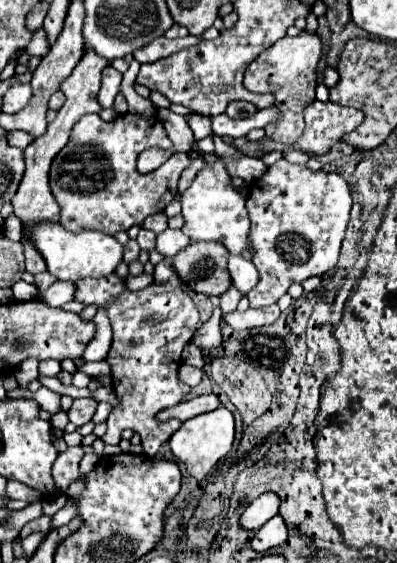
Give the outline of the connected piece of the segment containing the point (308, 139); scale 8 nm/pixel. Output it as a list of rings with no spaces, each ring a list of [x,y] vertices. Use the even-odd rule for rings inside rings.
[[[312,101],[304,109],[304,133],[300,137],[300,149],[308,155],[324,155],[340,141],[348,131],[354,131],[364,119],[364,113],[354,107],[342,107],[336,103]]]

